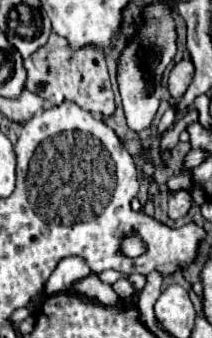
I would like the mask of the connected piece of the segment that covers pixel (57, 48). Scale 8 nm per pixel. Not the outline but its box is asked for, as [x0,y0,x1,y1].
[25,33,115,117]

